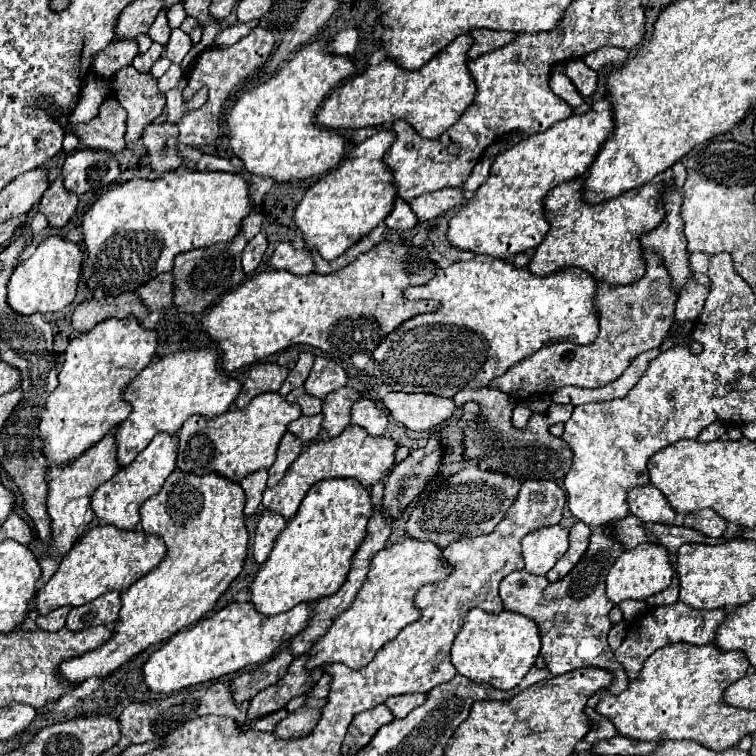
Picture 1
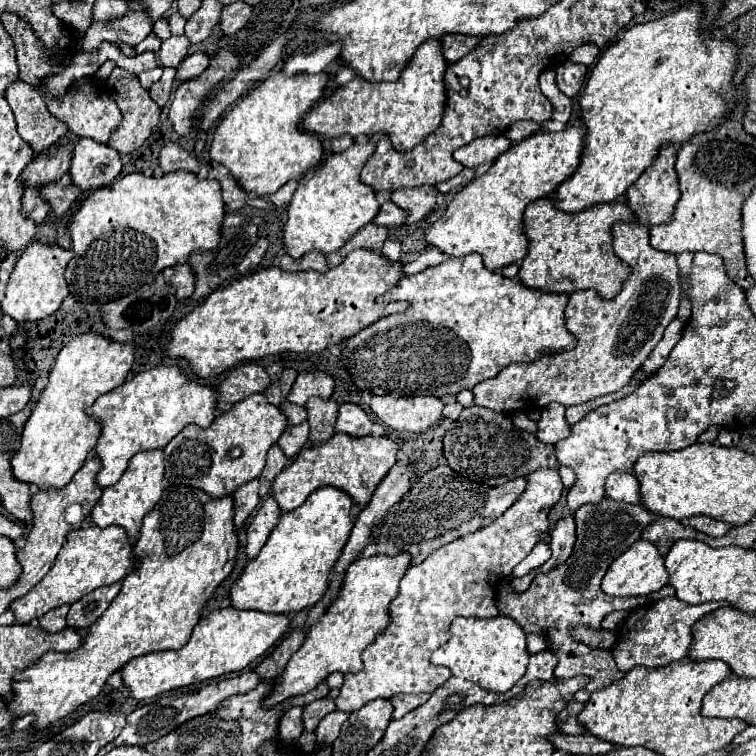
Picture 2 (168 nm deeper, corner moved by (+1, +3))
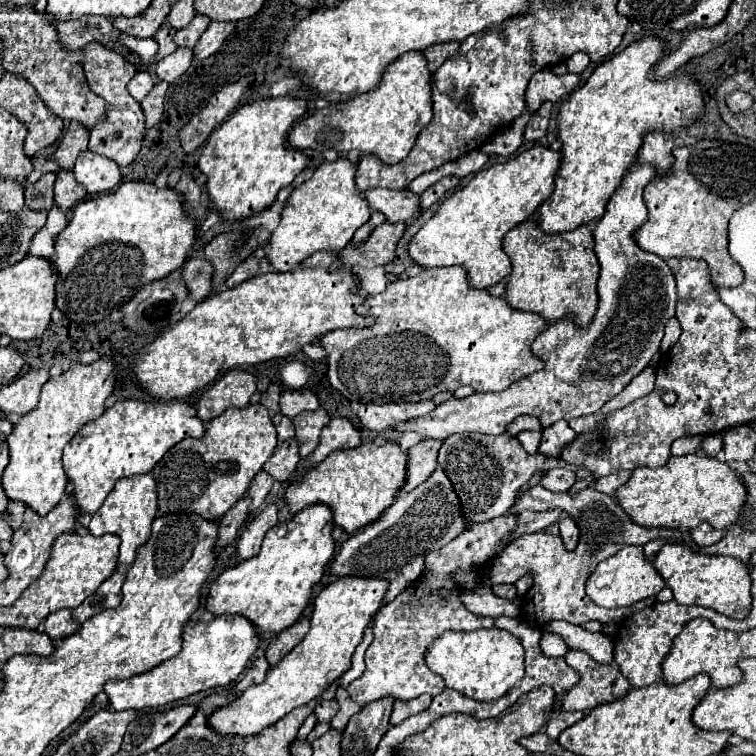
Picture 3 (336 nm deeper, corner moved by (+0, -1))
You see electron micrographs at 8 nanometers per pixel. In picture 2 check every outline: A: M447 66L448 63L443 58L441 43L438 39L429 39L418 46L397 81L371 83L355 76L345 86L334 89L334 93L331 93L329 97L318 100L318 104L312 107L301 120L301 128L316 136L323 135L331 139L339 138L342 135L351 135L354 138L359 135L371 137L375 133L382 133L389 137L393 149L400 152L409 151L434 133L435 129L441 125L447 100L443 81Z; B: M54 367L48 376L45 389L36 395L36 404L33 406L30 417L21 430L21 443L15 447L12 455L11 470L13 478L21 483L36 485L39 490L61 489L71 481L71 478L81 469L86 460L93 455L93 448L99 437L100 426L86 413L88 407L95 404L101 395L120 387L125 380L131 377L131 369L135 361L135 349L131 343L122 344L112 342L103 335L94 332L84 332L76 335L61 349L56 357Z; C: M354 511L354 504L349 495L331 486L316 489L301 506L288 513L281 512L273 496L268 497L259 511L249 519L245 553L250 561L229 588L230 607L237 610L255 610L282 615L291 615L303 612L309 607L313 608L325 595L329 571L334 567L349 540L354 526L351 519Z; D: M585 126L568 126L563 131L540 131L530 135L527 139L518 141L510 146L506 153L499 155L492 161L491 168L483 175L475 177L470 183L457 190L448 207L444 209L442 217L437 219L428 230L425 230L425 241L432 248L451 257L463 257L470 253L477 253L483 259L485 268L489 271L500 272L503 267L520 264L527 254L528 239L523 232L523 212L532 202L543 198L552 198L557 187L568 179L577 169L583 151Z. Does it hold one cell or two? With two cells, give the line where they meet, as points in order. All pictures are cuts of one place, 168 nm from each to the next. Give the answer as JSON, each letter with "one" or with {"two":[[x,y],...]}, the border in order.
{"A":"one","B":"one","C":{"two":[[282,513],[260,550],[250,560]]},"D":"one"}

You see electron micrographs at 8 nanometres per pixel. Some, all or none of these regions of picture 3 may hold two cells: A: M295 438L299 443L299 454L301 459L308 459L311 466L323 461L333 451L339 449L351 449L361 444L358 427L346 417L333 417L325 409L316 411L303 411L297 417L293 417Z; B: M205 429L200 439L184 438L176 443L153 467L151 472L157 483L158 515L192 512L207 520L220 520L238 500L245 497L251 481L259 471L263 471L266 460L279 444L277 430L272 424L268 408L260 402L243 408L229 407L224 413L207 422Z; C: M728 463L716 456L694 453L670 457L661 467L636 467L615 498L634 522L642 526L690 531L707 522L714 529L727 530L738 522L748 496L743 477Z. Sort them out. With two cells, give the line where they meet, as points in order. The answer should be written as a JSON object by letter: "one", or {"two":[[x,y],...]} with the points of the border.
{"A":{"two":[[331,418],[321,430],[319,442],[307,458]]},"B":"one","C":"one"}

